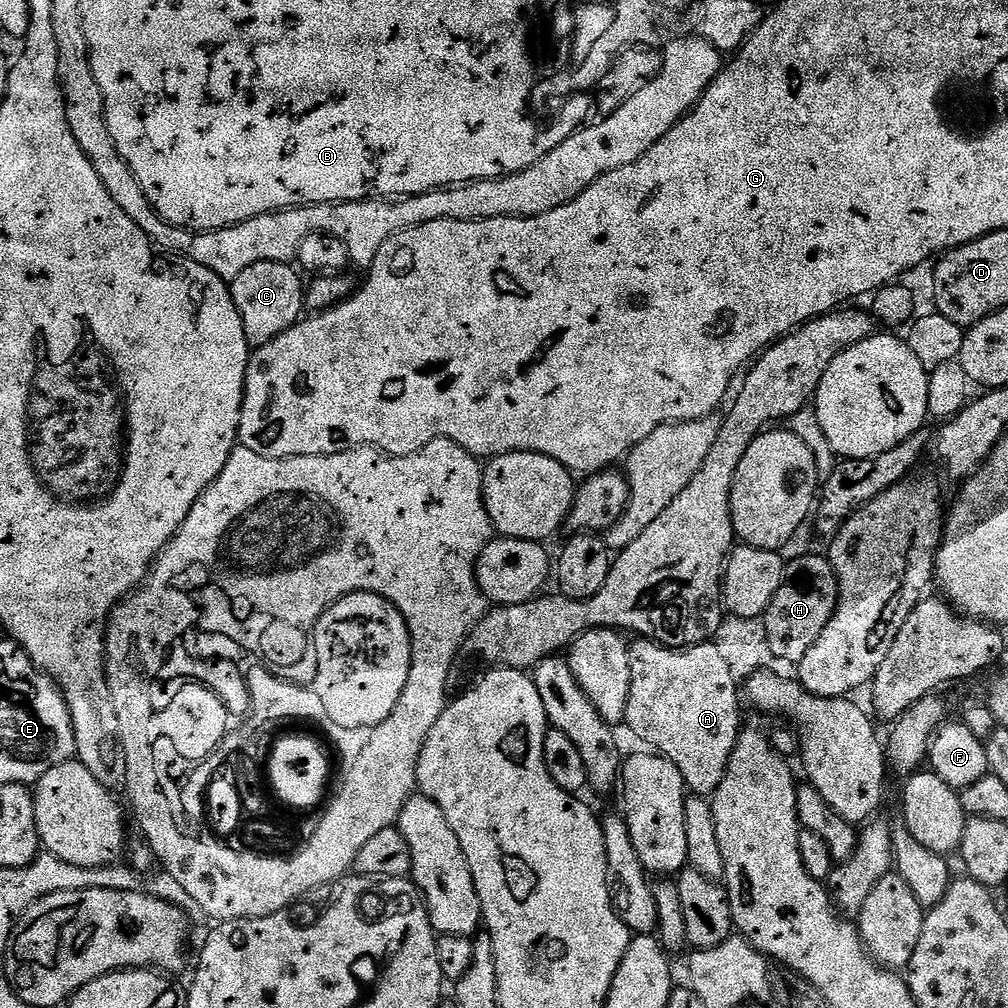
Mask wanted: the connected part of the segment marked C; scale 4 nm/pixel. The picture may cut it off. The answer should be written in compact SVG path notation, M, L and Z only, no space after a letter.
M254 262L254 266L246 266L246 270L238 274L238 278L231 280L234 306L238 306L238 314L242 314L242 330L246 330L249 349L266 346L271 340L278 338L278 334L299 324L305 315L306 284L305 281L300 281L299 274L292 267L291 263Z

